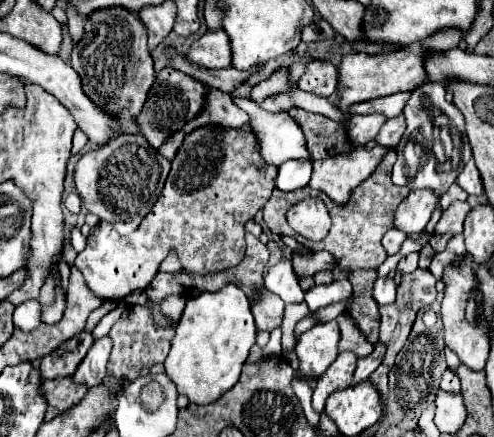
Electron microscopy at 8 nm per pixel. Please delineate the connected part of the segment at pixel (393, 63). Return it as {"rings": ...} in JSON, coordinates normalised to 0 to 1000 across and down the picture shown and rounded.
{"rings":[[[909,62],[901,71],[885,71],[885,76],[868,80],[856,94],[840,94],[832,103],[820,103],[796,121],[767,121],[767,126],[711,121],[711,126],[698,126],[686,149],[686,195],[682,195],[682,213],[690,227],[690,254],[702,268],[702,277],[694,277],[694,291],[706,291],[706,259],[702,259],[706,240],[731,236],[743,227],[759,227],[759,222],[783,222],[783,217],[796,217],[808,208],[836,208],[836,199],[852,199],[852,190],[864,190],[868,176],[864,176],[860,149],[856,149],[860,126],[864,121],[901,121],[909,112],[921,112],[933,89],[937,89],[937,71]]]}

